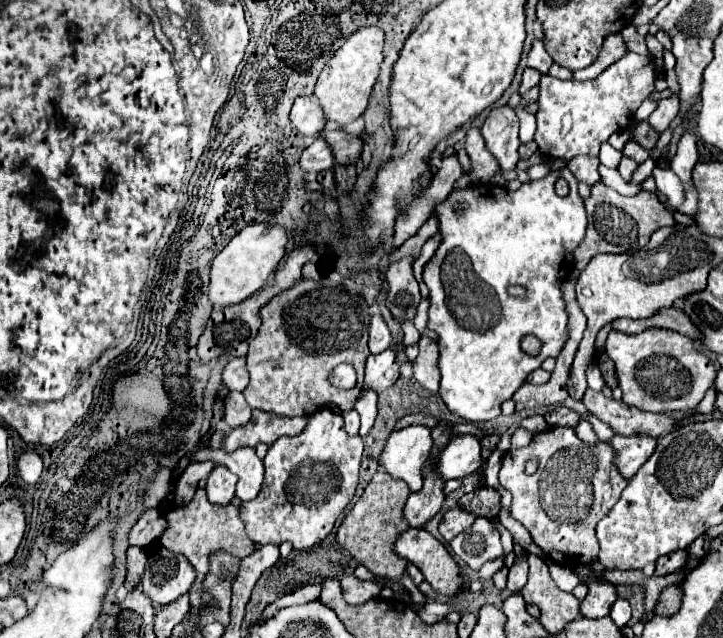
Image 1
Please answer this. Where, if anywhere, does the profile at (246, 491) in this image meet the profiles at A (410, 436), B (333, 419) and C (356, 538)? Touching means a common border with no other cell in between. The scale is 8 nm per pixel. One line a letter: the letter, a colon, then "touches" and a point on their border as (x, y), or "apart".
A: apart
B: touches (261, 484)
C: apart

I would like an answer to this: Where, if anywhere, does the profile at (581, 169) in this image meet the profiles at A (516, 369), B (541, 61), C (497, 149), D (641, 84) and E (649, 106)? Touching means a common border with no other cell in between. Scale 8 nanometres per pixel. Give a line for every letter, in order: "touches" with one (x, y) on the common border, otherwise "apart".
A: touches (573, 175)
B: apart
C: apart
D: touches (583, 154)
E: apart

